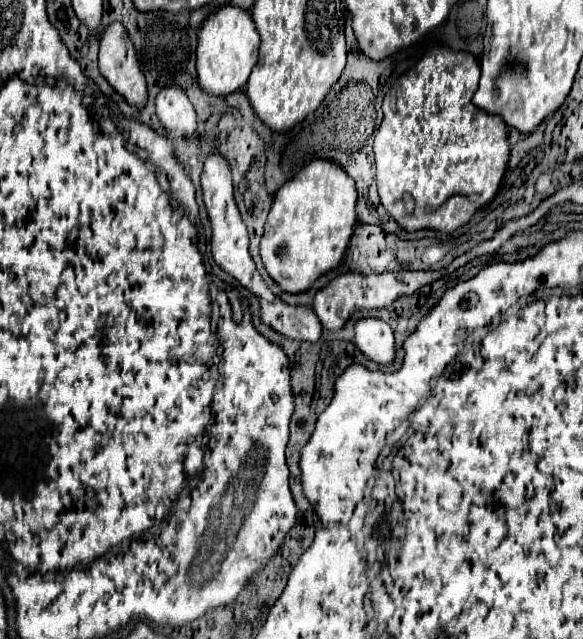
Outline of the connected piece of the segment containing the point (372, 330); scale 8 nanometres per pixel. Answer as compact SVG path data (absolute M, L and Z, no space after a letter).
M358 319L354 323L354 343L368 359L380 365L388 365L394 359L394 333L382 319Z

